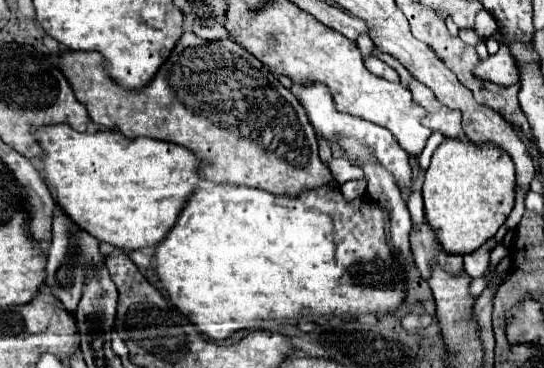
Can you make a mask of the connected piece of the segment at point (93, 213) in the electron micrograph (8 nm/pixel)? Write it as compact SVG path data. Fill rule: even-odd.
M67 123L35 127L31 133L43 149L43 155L39 157L43 165L41 175L55 191L59 207L67 211L71 221L91 237L111 243L123 251L155 247L155 243L173 227L175 215L179 215L179 207L183 207L183 199L187 199L201 181L197 175L197 159L187 149L167 141L147 137L127 139L119 131L79 133Z

